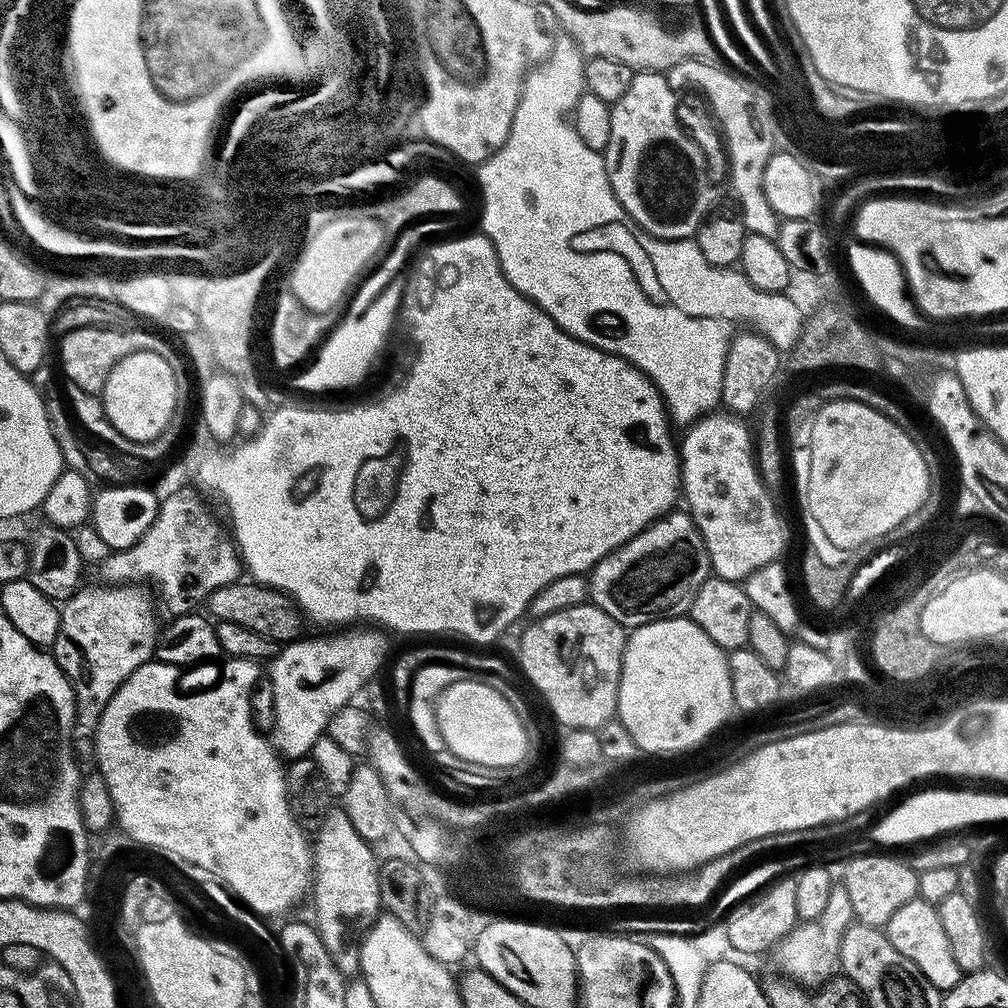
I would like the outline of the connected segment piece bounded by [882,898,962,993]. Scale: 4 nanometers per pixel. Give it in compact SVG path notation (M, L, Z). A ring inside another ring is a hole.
M914 899L898 906L894 914L890 914L887 924L883 925L882 931L888 937L890 946L898 950L898 954L906 954L922 974L941 993L949 992L954 986L958 986L962 969L958 961L958 954L952 948L950 938L946 934L946 926L940 917L940 910L937 905L926 902L922 899Z

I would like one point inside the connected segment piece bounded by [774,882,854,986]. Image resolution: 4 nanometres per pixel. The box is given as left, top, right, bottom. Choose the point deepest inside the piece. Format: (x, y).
(810, 954)

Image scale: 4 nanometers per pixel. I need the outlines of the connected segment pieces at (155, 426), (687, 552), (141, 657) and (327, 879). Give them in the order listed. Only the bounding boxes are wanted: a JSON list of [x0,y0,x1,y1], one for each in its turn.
[[102,352,180,444],[588,510,711,630],[50,582,158,737],[313,809,382,968]]

